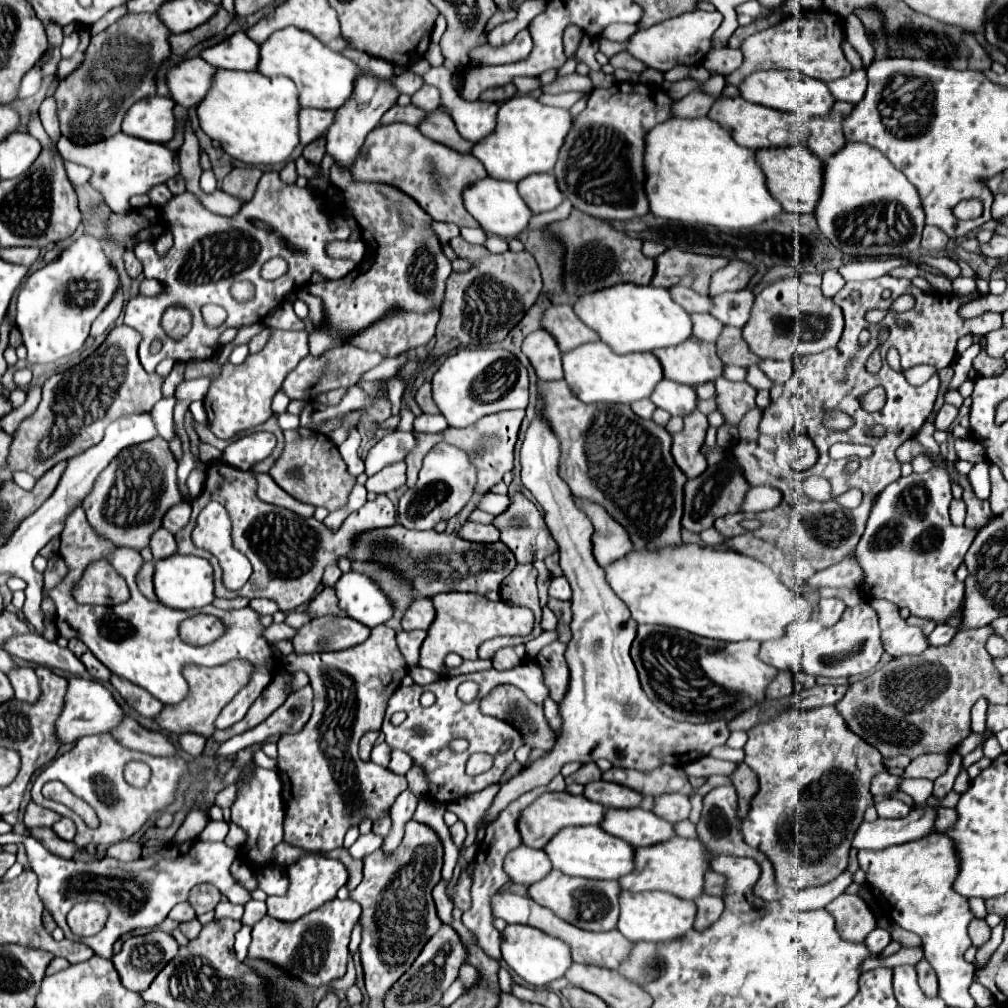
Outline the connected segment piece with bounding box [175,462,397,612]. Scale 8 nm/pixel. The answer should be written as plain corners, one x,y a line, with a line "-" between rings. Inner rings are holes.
213,462
207,468
207,480
203,494
191,502
193,514
191,522
175,534
177,540
177,552
179,554
193,554
193,556
203,556
205,560
211,562
215,568
215,596
217,598
235,598
235,596
247,596
247,598
271,598
279,602
279,608
283,612
295,610
301,604
307,604
317,586
323,580
323,572
327,566
337,566
339,558
349,558
349,552
355,548
357,536
369,530
385,528
395,524
397,510
393,502
385,496
379,494
377,500
367,502
359,512
353,512
339,530
327,528
323,522
311,518
303,518
287,508
279,508
273,504
265,504
255,496
255,482
251,476
243,476
243,470
227,466
225,462
-
217,500
221,502
233,522
233,542
235,546
249,558
253,564
253,574
249,582
241,590
227,590
223,588
223,572
221,566
217,564
217,558
213,554
205,554
199,550
193,540
191,532
195,528
199,512
211,502

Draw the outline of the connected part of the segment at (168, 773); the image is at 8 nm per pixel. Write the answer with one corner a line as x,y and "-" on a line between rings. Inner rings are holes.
107,732
107,734
77,738
71,750
63,752
55,760
51,760
45,766
45,770
37,776
37,780
31,788
31,796
33,796
35,804
49,808
49,810
55,810
57,814
67,816
77,824
77,846
79,848
85,848
87,844
95,844
95,846
105,848
105,846
117,844
121,840
129,840
135,832
139,832
149,822
149,818
165,812
175,802
181,778
187,774
187,770
189,770
187,762
181,756
157,758
157,756
151,756
151,754
137,752
137,750
127,750
123,744
119,744
115,740
113,734
-
135,760
145,762
151,768
151,780
143,788
135,788
135,786
127,784
125,778
123,778
123,768
129,762
135,762
-
49,780
63,782
75,796
83,798
97,812
99,826
91,828
67,806
59,806
57,802
43,798
41,788

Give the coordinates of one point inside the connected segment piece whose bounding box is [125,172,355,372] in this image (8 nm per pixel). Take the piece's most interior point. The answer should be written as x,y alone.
211,253

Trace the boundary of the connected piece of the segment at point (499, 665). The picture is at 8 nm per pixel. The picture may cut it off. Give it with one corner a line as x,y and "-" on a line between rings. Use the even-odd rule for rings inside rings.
515,646
515,648
503,648
499,650
491,662
497,670
507,670
507,668
515,668
519,664
523,664
527,660
527,654
525,654
525,646

